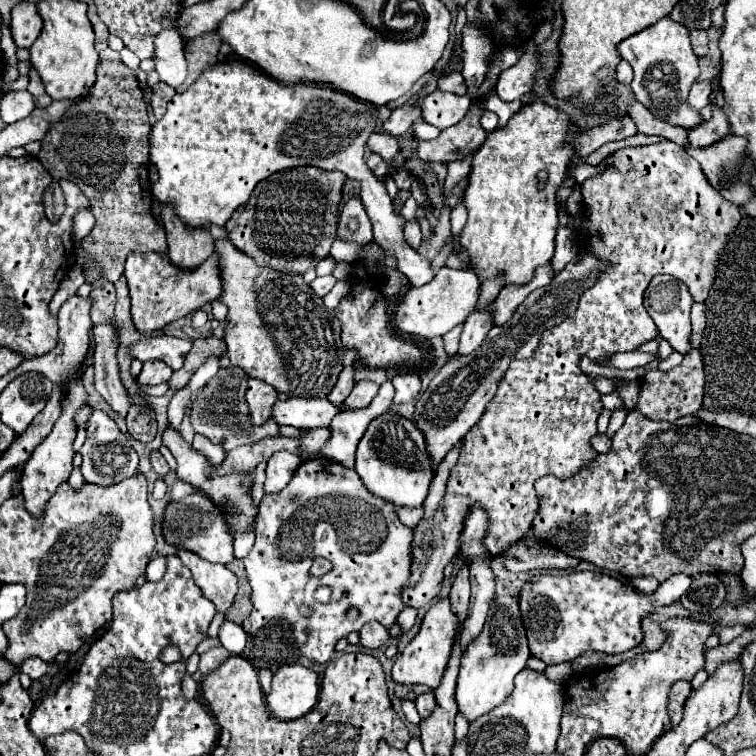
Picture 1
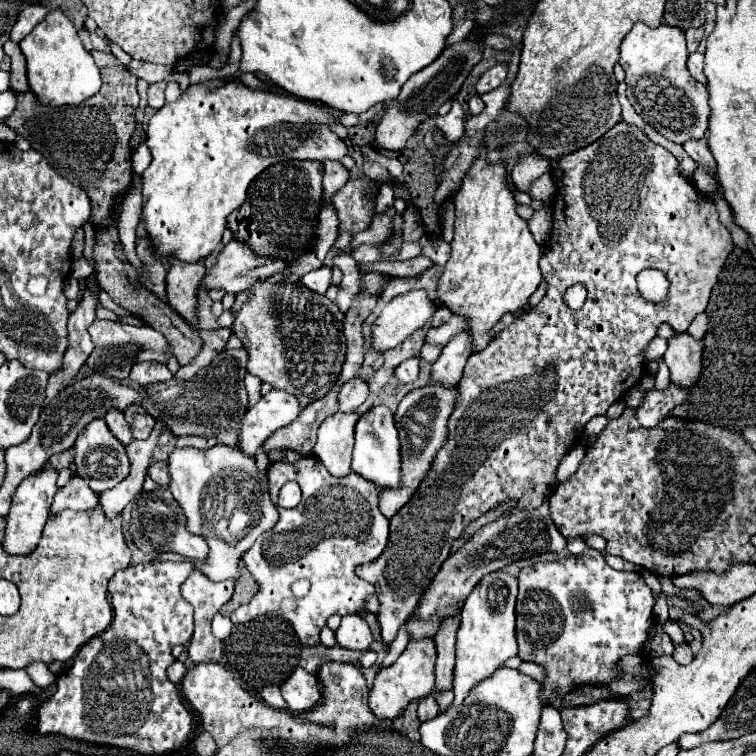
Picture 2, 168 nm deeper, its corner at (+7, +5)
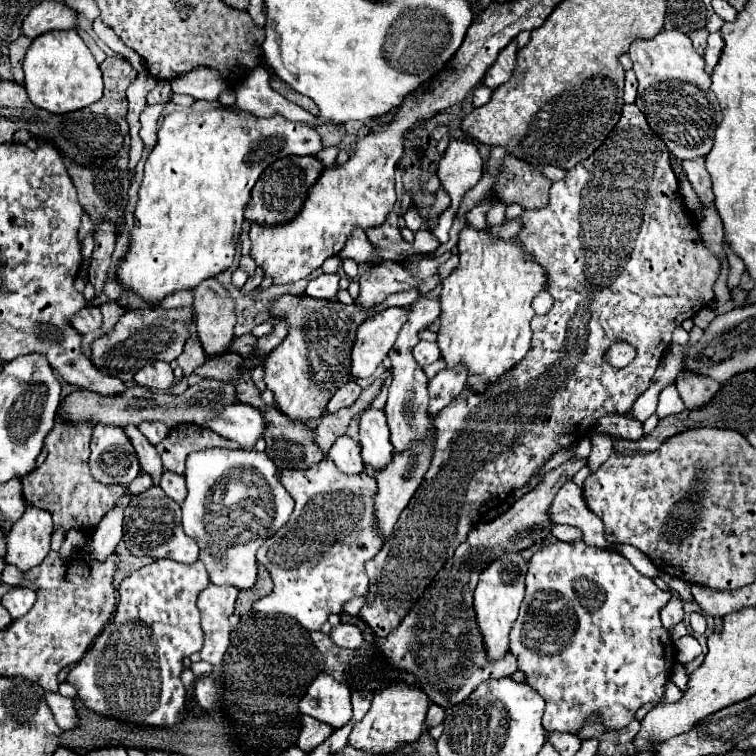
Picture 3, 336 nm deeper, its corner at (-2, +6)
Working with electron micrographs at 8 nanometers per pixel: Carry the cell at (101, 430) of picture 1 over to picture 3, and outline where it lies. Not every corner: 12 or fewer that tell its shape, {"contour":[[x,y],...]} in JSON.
{"contour":[[98,423],[90,473],[126,487],[140,465],[122,427]]}

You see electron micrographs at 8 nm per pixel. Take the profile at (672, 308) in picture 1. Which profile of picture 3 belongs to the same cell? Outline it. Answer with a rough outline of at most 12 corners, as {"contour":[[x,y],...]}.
{"contour":[[680,371],[676,389],[688,409],[702,407],[720,383]]}

